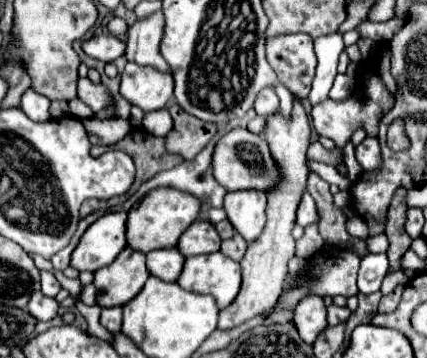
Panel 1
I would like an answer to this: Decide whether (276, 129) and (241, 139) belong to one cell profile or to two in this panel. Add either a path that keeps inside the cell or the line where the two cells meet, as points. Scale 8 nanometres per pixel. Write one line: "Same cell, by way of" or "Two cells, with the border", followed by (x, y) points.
Two cells, with the border (262, 136), (269, 144), (271, 155), (279, 166), (279, 173), (282, 177), (281, 182), (267, 194)

